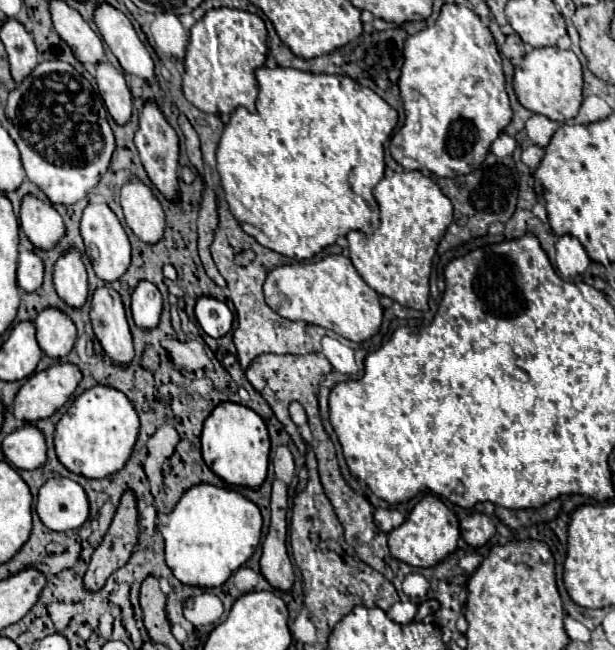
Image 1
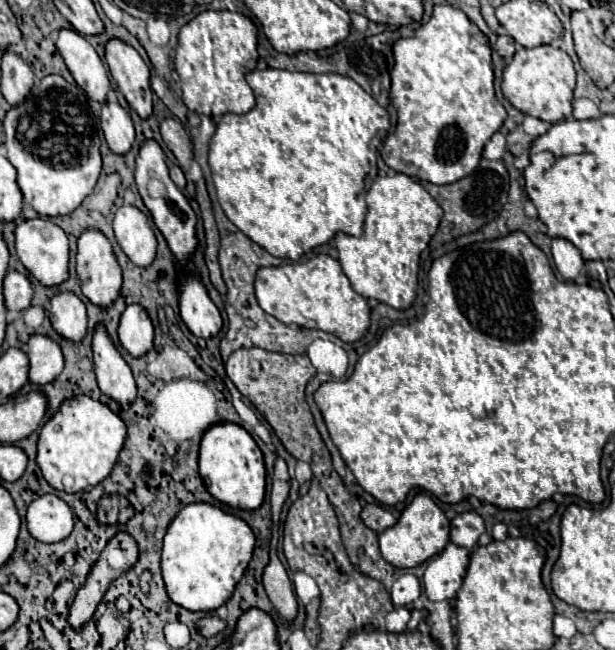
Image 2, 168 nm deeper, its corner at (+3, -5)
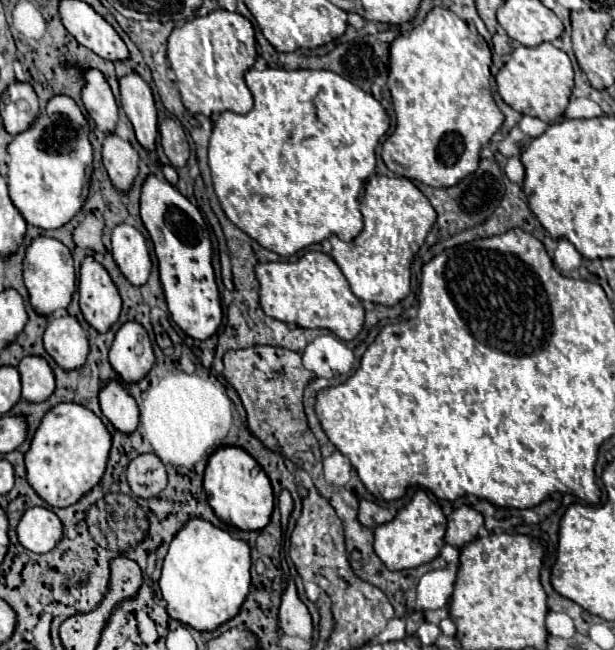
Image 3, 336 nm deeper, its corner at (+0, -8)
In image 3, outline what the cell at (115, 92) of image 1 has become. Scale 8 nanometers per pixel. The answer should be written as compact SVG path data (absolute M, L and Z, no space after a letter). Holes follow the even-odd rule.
M117 134L105 136L103 142L103 166L111 178L111 184L115 190L127 194L129 188L133 186L133 180L139 172L137 168L139 156L135 148L121 140Z

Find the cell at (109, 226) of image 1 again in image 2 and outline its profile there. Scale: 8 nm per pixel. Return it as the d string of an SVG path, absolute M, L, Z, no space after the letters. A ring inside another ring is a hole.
M86 229L80 237L78 237L78 255L76 255L76 263L78 263L78 277L80 277L80 287L82 293L100 307L110 307L114 303L114 299L120 293L122 287L122 269L118 265L118 259L114 255L112 243L108 241L108 237L100 231L100 229Z

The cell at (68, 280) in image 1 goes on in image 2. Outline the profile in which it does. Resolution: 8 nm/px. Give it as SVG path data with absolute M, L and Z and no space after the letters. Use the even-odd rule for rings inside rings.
M60 291L50 305L52 327L64 337L80 341L86 335L86 305L82 299L72 291Z

